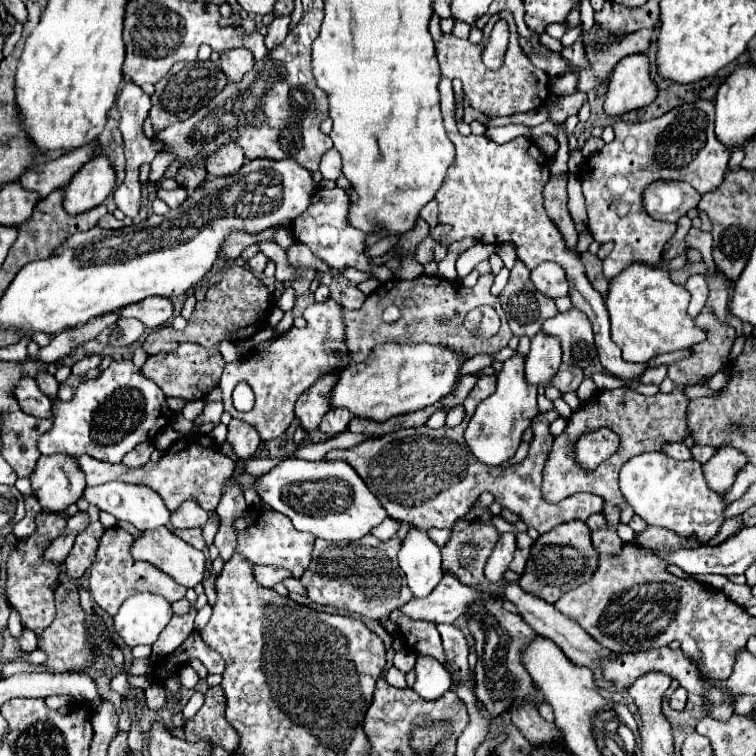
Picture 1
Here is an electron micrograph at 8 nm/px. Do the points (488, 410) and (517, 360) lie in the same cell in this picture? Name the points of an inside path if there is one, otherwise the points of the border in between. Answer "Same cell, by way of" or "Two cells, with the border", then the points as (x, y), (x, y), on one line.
Same cell, by way of (511, 375)

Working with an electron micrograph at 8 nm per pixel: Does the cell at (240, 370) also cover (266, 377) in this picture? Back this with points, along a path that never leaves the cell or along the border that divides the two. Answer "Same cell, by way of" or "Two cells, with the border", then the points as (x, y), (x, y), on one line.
Same cell, by way of (253, 379)

